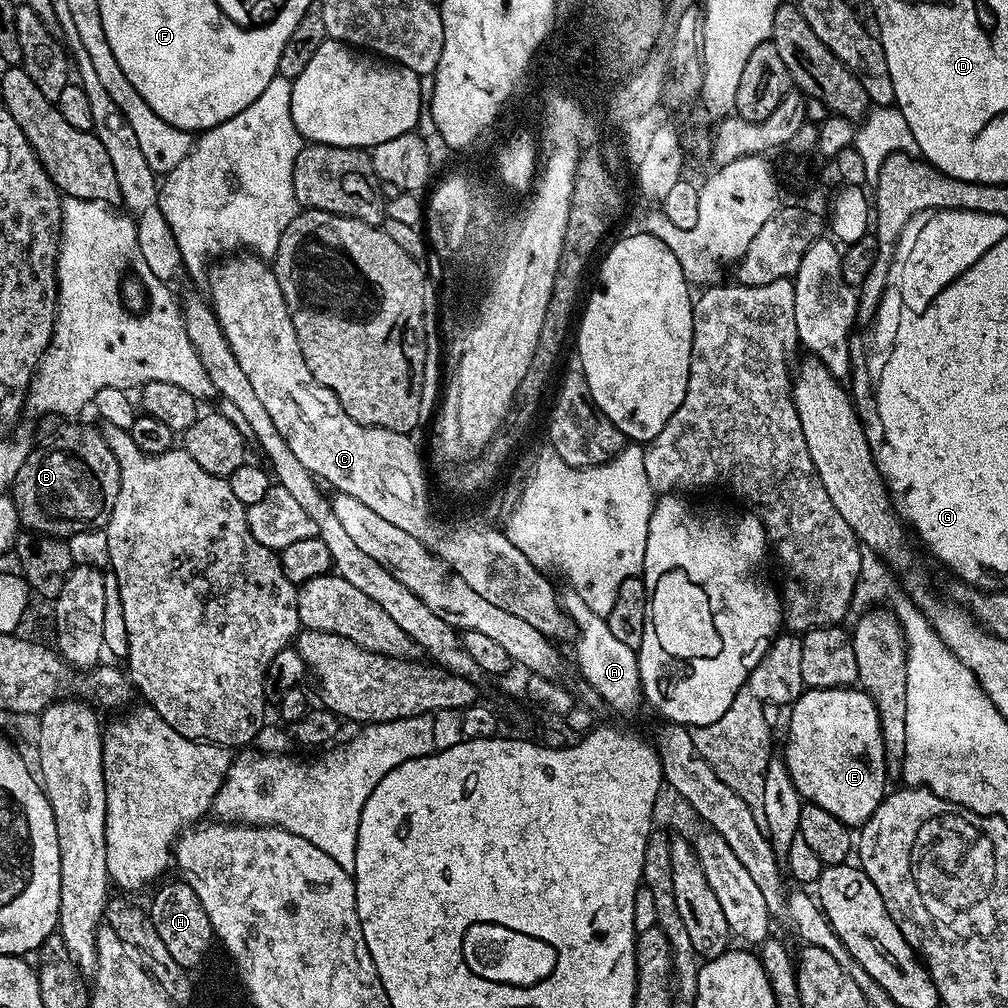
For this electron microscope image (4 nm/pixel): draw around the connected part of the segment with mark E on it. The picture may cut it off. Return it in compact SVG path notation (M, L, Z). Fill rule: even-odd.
M859 686L809 688L796 699L789 712L792 713L788 716L788 745L782 752L782 759L790 770L790 778L794 778L794 786L801 801L822 806L822 810L830 810L830 814L834 814L838 822L849 826L863 826L884 800L884 784L888 780L882 730L874 702Z

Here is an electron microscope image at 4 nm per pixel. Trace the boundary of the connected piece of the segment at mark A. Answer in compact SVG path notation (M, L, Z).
M565 587L559 593L563 611L572 622L576 664L584 680L616 712L636 712L642 708L642 689L638 670L637 649L626 646L610 630L605 617L594 614L573 588Z

